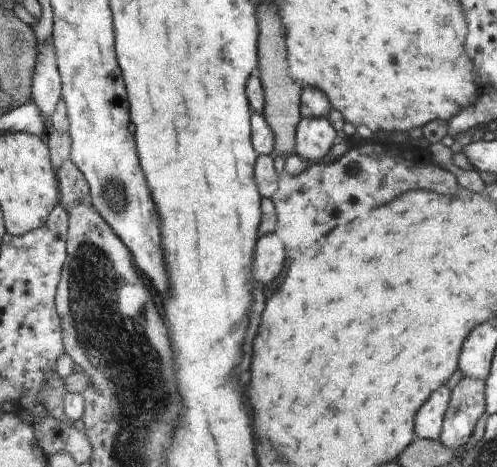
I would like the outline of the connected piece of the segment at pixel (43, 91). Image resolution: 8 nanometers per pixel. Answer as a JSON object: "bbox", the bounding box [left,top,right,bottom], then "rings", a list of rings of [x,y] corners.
{"bbox":[32,36,62,131],"rings":[[[53,36],[38,43],[38,60],[33,76],[32,101],[43,115],[45,128],[50,131],[51,115],[62,98],[62,86],[57,66]]]}

